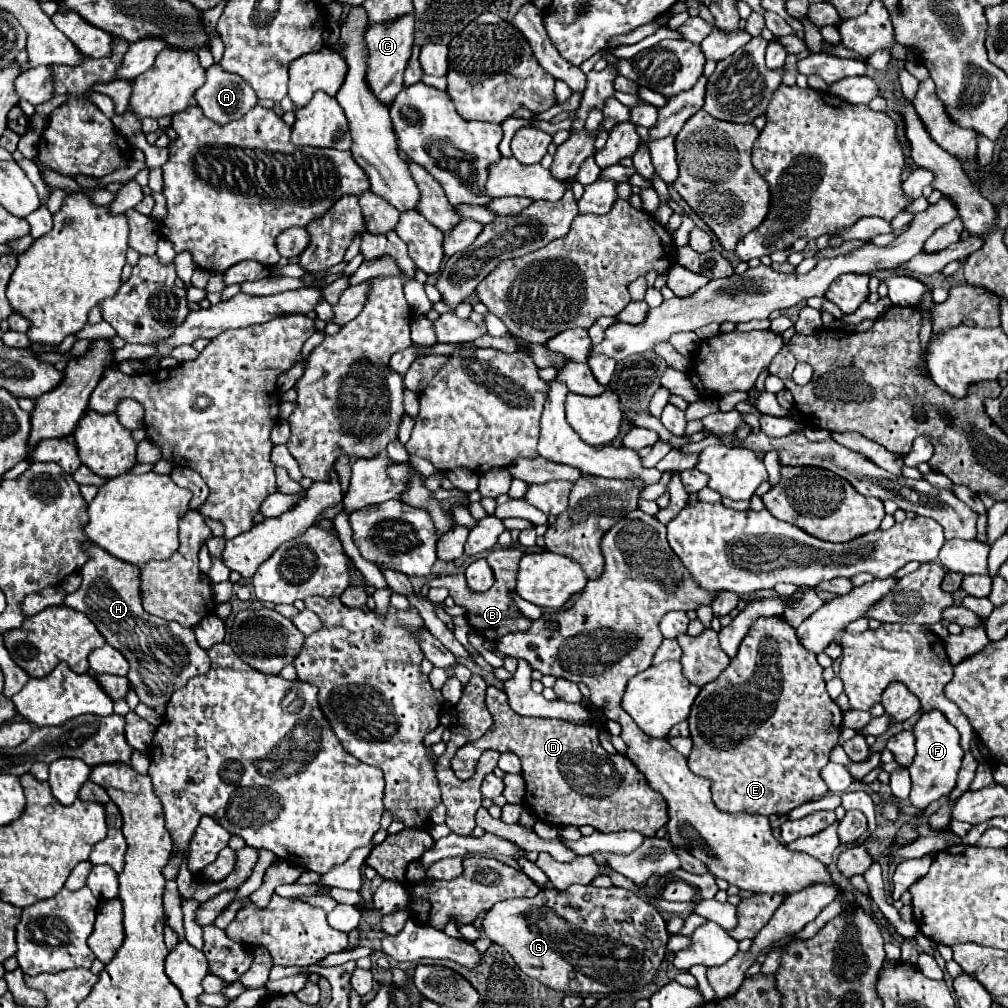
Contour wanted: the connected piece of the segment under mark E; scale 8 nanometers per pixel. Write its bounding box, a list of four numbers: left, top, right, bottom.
[687,616,843,816]

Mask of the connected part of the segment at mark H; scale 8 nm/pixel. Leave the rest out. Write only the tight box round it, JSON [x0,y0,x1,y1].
[63,544,211,708]

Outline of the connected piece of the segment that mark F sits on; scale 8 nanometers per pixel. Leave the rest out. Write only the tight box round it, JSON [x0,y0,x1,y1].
[909,710,963,810]

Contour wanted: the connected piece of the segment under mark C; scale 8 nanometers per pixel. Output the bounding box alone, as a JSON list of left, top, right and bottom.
[365,14,413,106]

